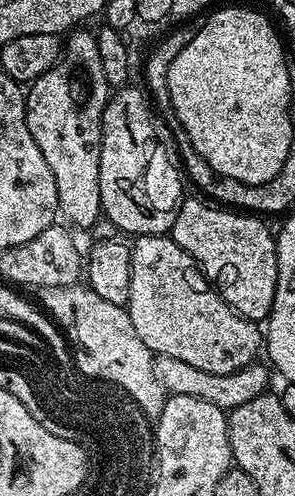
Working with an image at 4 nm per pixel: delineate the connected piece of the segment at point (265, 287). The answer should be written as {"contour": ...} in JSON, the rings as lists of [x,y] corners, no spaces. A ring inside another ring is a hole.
{"contour":[[[185,196],[176,213],[174,236],[178,247],[192,254],[220,298],[239,317],[266,319],[272,310],[272,290],[278,283],[273,230],[264,229],[263,220],[255,216],[196,197]]]}

